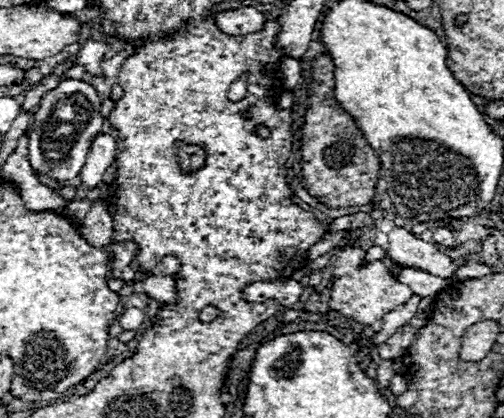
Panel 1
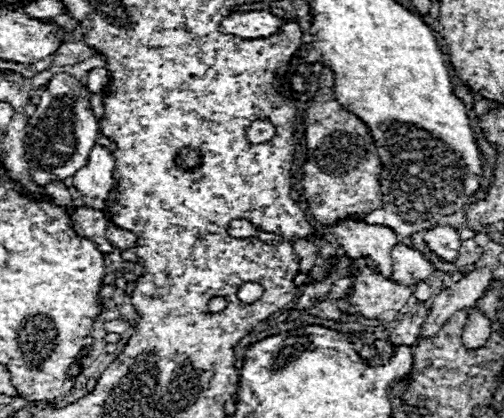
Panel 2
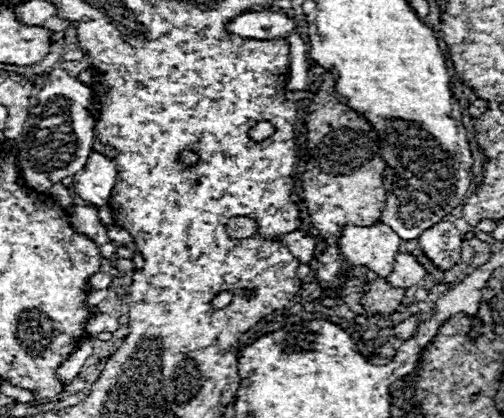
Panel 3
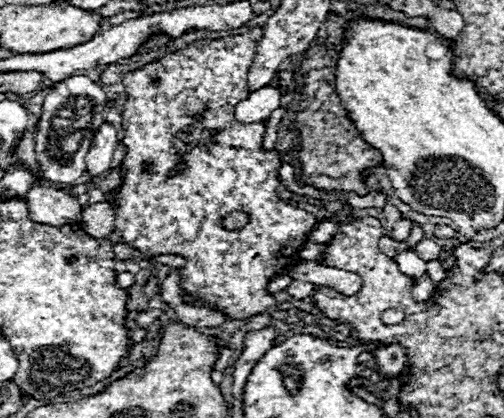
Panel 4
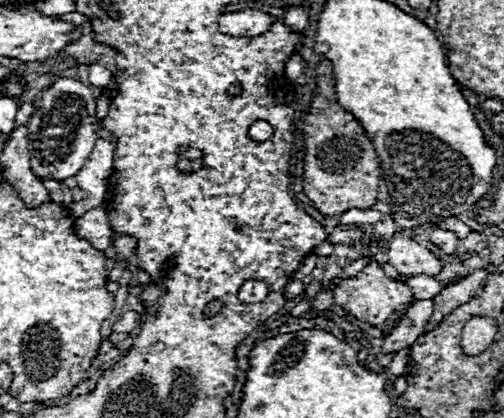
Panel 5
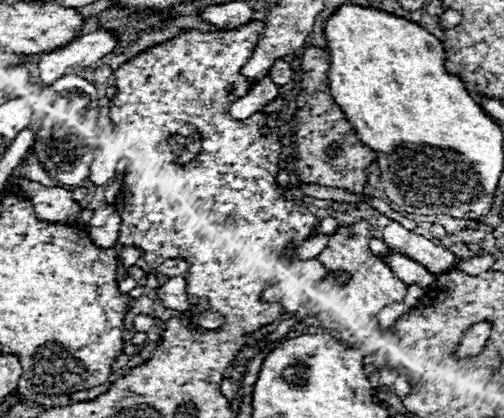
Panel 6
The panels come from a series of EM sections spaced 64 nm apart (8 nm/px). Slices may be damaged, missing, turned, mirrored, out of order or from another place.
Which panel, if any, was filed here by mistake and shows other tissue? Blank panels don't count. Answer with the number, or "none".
none

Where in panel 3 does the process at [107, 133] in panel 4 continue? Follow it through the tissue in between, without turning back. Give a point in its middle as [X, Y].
[94, 183]

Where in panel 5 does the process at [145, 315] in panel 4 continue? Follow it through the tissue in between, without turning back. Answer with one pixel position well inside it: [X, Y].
[128, 321]

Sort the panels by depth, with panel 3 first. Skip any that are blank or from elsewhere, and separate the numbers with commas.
3, 2, 5, 1, 6, 4

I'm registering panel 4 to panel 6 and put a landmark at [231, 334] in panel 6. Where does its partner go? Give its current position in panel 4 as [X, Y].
[225, 331]

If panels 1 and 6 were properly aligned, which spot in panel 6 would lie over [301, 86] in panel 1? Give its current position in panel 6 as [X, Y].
[295, 83]

